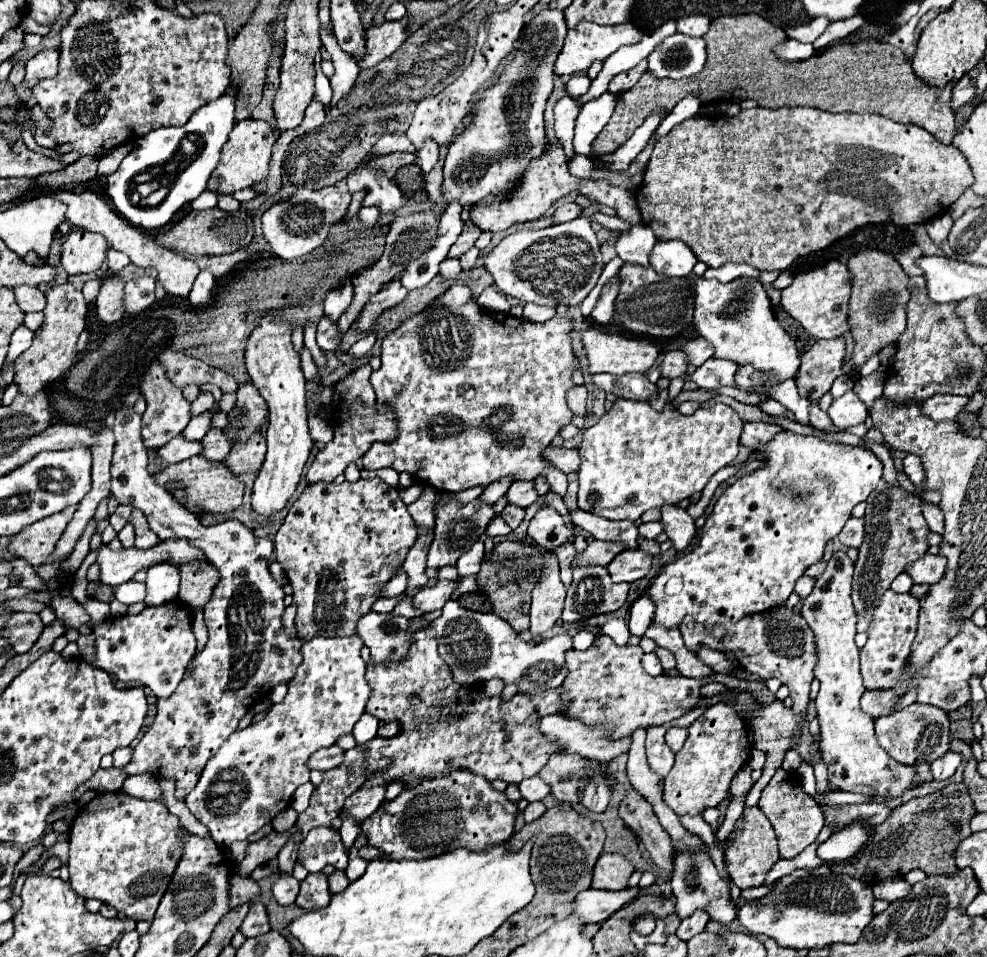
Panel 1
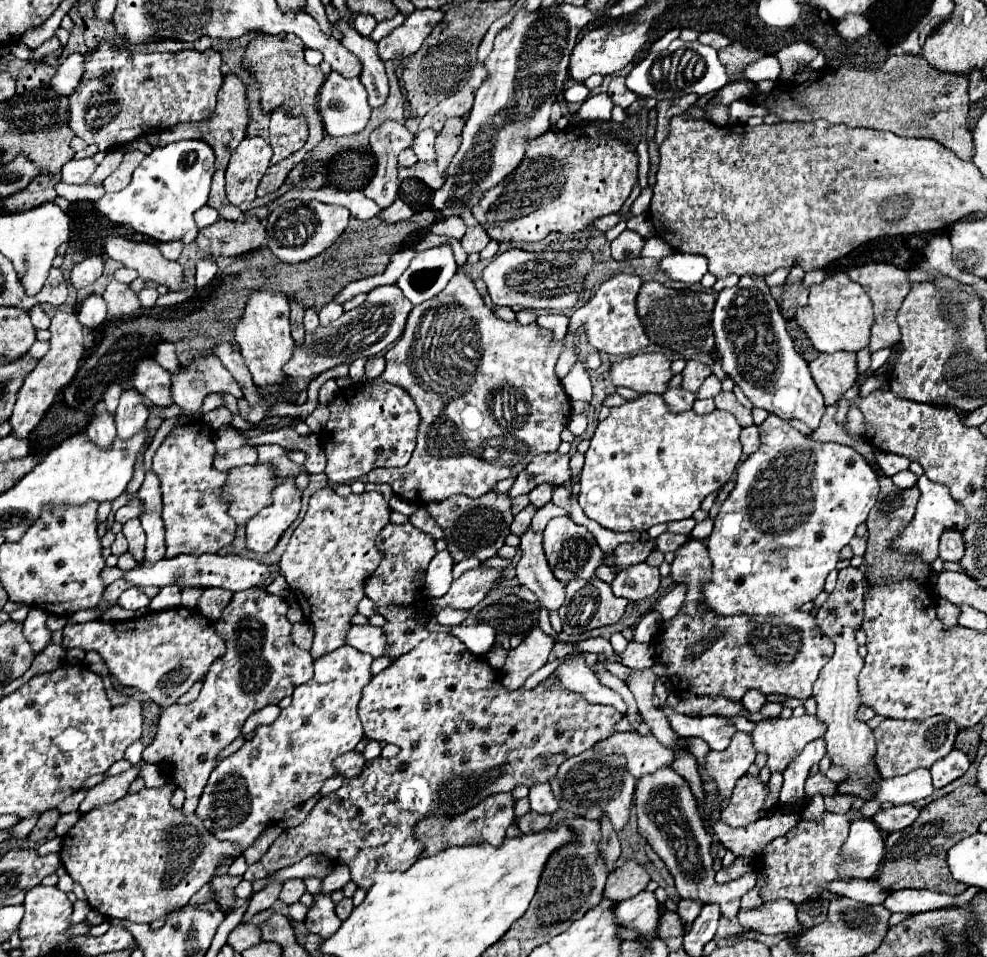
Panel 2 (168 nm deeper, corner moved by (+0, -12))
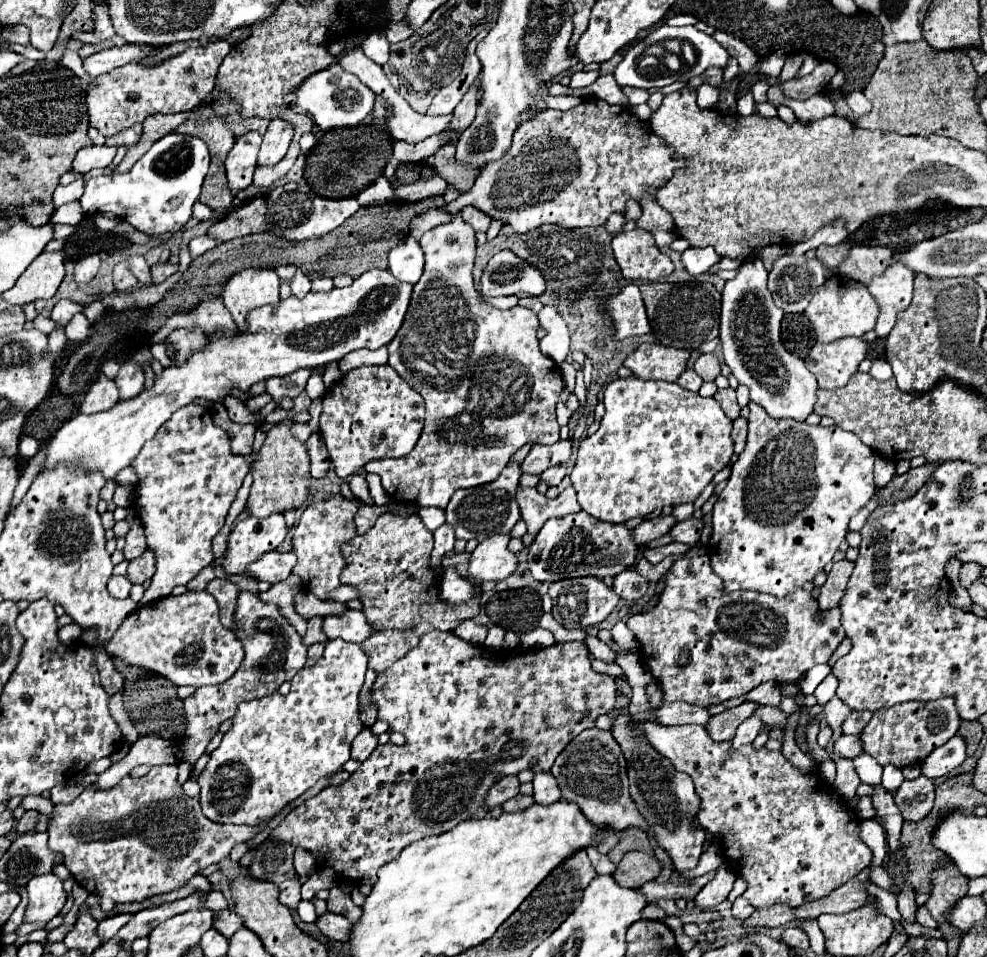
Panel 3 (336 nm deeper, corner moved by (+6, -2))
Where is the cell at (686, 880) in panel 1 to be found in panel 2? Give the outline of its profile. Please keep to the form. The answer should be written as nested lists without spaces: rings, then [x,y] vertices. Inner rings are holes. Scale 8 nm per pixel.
[[[661,768],[637,780],[635,796],[639,832],[673,874],[677,896],[687,900],[699,900],[703,904],[719,904],[721,916],[733,920],[737,916],[741,896],[755,886],[755,874],[749,872],[743,878],[727,884],[715,882],[715,870],[709,852],[711,836],[707,834],[703,820],[697,814],[697,800],[693,798],[689,784],[673,768]]]

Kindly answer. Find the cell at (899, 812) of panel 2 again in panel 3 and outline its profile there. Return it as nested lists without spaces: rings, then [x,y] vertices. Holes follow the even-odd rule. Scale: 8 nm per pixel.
[[[919,776],[915,780],[905,780],[895,796],[895,804],[901,808],[905,820],[923,820],[923,812],[931,812],[935,802],[935,780]]]

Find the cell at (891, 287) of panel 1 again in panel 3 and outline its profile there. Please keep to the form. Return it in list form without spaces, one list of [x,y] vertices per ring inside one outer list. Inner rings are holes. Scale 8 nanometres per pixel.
[[[853,246],[851,254],[839,266],[839,272],[861,284],[869,284],[873,276],[883,274],[893,250],[887,246]]]

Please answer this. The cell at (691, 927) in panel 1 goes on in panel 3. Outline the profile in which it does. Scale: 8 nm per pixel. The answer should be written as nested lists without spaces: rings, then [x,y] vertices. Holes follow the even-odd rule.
[[[721,866],[721,868],[717,870],[715,878],[697,894],[695,904],[697,904],[699,908],[703,908],[703,910],[721,904],[721,902],[729,896],[729,892],[731,892],[731,888],[733,888],[733,884],[735,884],[735,878],[737,878],[737,876],[735,876],[735,872],[733,872],[729,866]]]

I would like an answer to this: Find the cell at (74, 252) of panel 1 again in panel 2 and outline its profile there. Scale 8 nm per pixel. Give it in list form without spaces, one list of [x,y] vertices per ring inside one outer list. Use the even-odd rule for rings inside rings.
[[[91,254],[75,264],[75,268],[71,270],[71,284],[75,288],[83,288],[95,282],[101,274],[103,274],[103,258],[97,254]]]

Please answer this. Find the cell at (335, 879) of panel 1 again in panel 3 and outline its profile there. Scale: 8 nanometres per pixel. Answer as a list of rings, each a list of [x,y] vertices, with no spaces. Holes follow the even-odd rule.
[[[333,886],[331,888],[331,896],[327,900],[327,908],[329,912],[333,914],[341,914],[345,916],[349,922],[359,922],[359,914],[361,914],[361,908],[353,904],[351,900],[351,894],[341,890],[339,886]]]

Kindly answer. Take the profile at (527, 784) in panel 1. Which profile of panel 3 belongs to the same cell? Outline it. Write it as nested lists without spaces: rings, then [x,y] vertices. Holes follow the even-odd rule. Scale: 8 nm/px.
[[[549,772],[535,774],[533,786],[535,786],[535,792],[533,792],[535,802],[539,802],[539,804],[553,804],[553,802],[561,800],[561,790],[559,790],[559,786],[555,782],[555,776],[551,776]]]

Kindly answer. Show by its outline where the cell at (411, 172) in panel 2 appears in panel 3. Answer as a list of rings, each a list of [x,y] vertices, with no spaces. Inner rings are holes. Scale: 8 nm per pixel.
[[[447,144],[443,146],[437,154],[433,154],[431,158],[425,160],[429,166],[435,168],[435,172],[445,178],[447,182],[455,184],[457,190],[467,192],[471,190],[471,184],[475,182],[475,178],[479,176],[479,168],[473,166],[463,166],[455,160],[455,144]]]

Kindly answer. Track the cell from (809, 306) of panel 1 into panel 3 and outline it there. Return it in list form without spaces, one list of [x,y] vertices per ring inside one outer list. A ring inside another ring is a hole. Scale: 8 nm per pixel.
[[[833,276],[827,280],[825,286],[817,290],[817,294],[805,310],[805,316],[811,320],[815,338],[819,342],[833,342],[845,336],[863,336],[865,332],[873,330],[879,316],[879,306],[865,284],[859,284],[843,276]]]

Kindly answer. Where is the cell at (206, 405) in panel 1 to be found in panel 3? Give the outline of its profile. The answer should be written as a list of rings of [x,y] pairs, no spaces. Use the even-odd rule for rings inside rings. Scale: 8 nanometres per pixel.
[[[229,396],[229,398],[225,398],[225,408],[227,408],[227,412],[229,412],[229,418],[231,420],[235,420],[235,422],[241,422],[241,424],[259,424],[261,420],[259,420],[259,412],[251,412],[247,406],[245,406],[245,402],[243,400],[239,400],[239,398],[233,398],[233,396]]]

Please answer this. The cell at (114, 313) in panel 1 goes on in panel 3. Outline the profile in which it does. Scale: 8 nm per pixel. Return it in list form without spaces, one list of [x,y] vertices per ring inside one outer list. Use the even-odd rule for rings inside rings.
[[[121,262],[115,266],[113,270],[113,280],[115,280],[115,288],[121,290],[121,292],[127,292],[127,290],[133,290],[137,286],[137,278],[131,274],[127,262]]]

